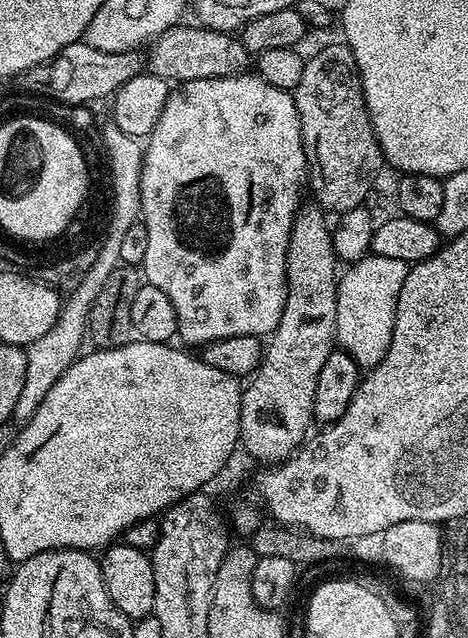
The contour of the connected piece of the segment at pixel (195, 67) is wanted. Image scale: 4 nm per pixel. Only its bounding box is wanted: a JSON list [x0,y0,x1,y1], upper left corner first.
[146,25,250,81]

